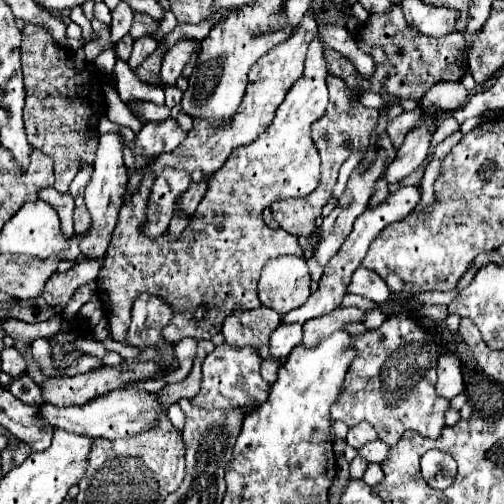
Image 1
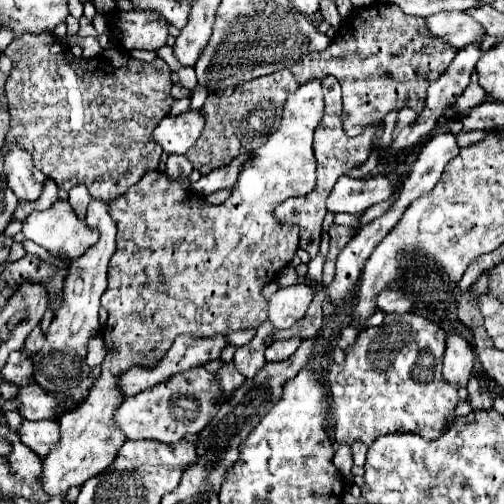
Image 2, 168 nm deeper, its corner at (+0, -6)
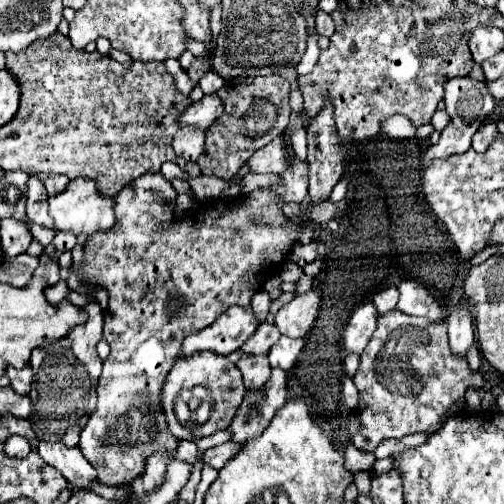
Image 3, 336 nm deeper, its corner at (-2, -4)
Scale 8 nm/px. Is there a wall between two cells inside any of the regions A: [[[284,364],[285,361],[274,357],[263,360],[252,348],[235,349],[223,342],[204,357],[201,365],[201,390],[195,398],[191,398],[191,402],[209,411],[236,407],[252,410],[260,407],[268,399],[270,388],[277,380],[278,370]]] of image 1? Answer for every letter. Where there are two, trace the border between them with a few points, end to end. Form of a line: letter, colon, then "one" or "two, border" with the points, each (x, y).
A: two, border (262, 359), (259, 365), (259, 372), (261, 377), (271, 386)

